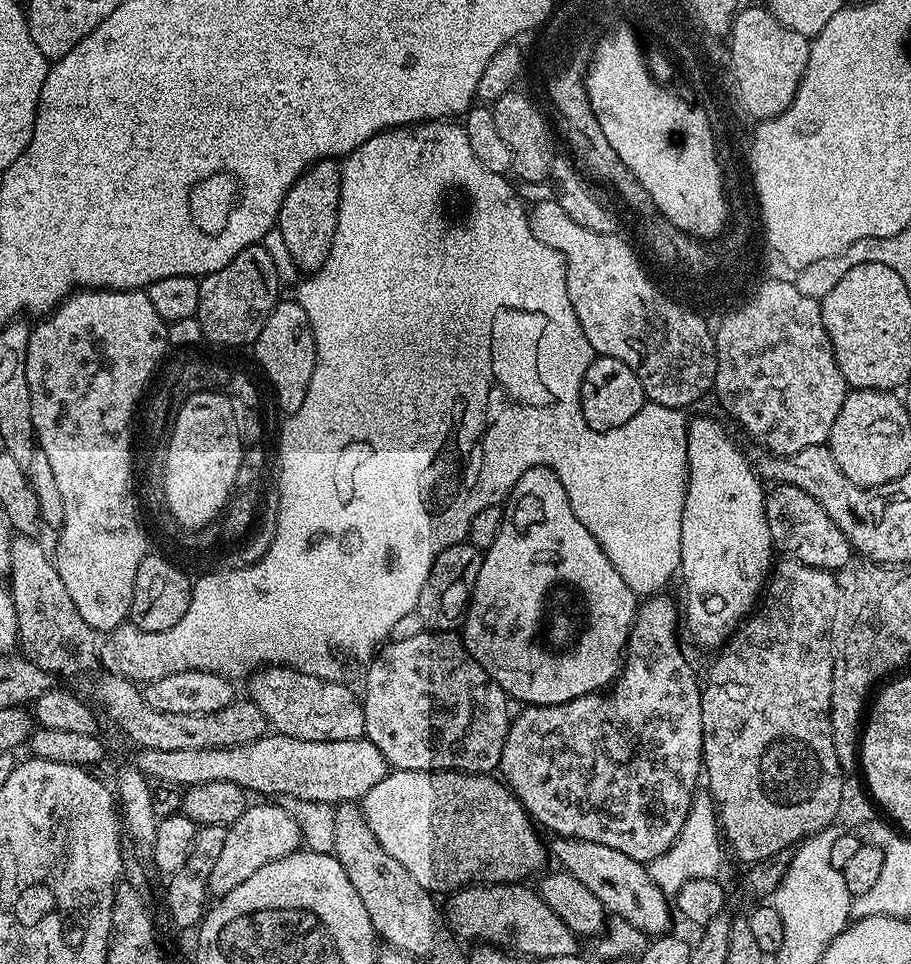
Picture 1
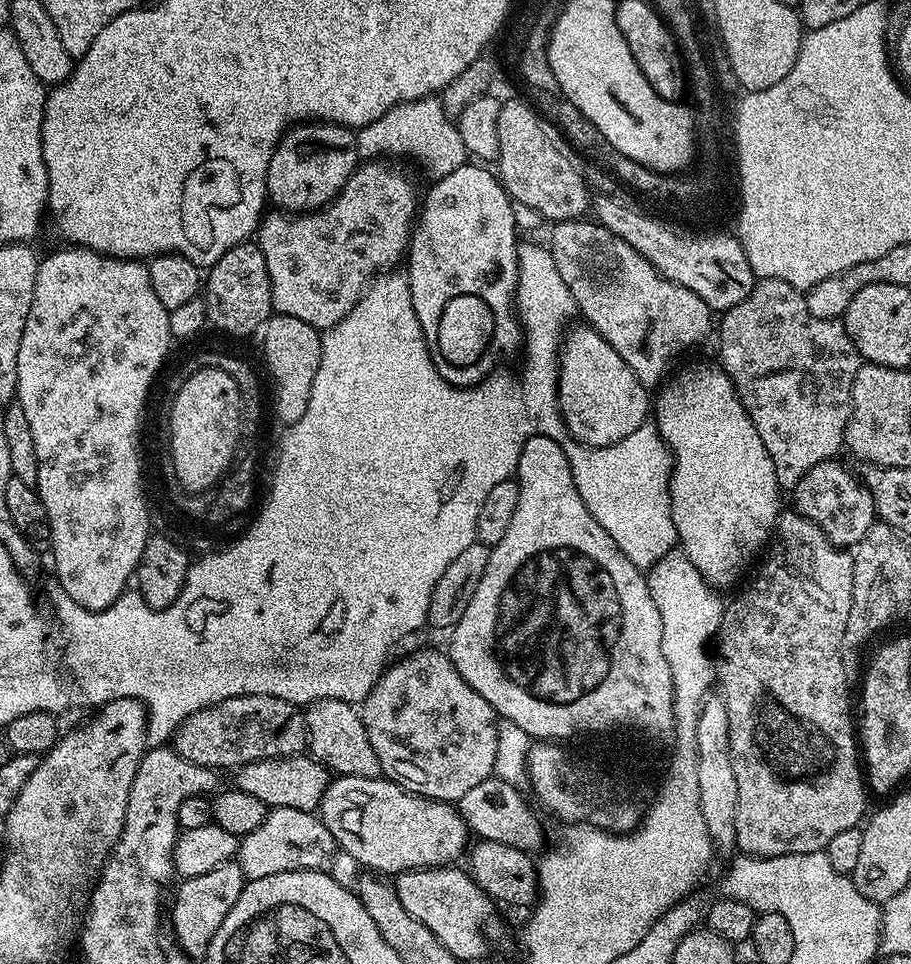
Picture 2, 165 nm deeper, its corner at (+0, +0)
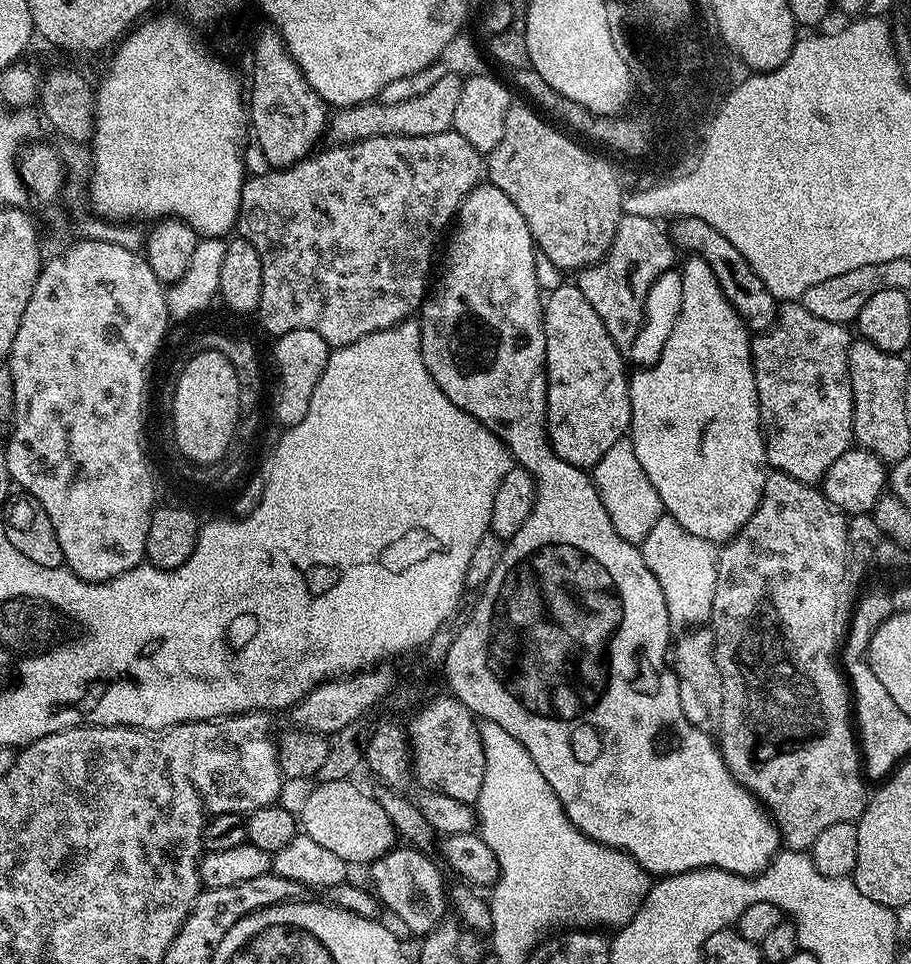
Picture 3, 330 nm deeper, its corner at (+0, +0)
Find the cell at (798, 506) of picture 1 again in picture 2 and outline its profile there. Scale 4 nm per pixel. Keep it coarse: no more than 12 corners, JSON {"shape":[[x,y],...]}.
{"shape":[[823,460],[791,489],[795,511],[851,549],[877,519],[855,475]]}

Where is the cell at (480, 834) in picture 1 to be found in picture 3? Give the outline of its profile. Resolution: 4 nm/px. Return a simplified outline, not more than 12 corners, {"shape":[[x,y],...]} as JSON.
{"shape":[[319,782],[298,808],[303,835],[349,866],[397,847],[375,795]]}

